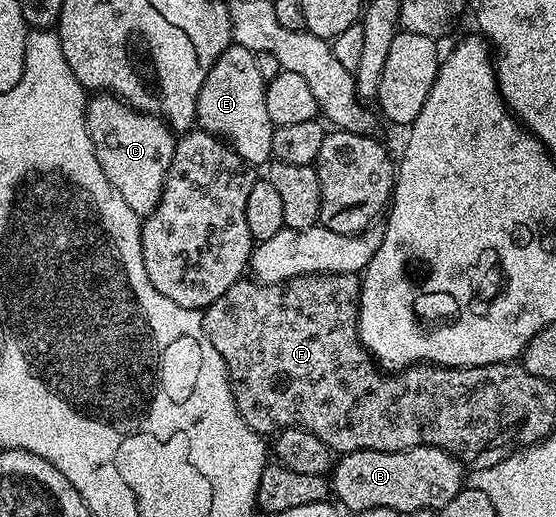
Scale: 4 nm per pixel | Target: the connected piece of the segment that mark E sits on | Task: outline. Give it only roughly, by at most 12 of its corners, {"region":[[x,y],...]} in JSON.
{"region":[[232,43],[195,100],[198,128],[251,167],[275,125],[255,54]]}

